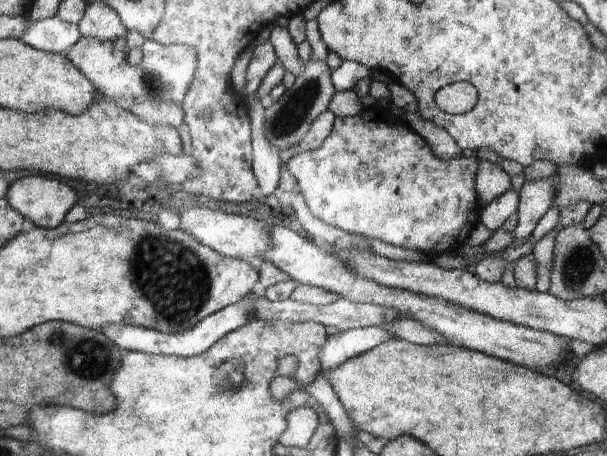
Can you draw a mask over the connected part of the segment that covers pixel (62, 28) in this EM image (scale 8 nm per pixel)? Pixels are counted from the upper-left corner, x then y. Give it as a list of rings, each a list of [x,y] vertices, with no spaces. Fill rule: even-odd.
[[[57,16],[41,21],[31,21],[29,31],[25,32],[22,40],[25,44],[43,51],[67,54],[69,48],[81,38],[77,25]]]

